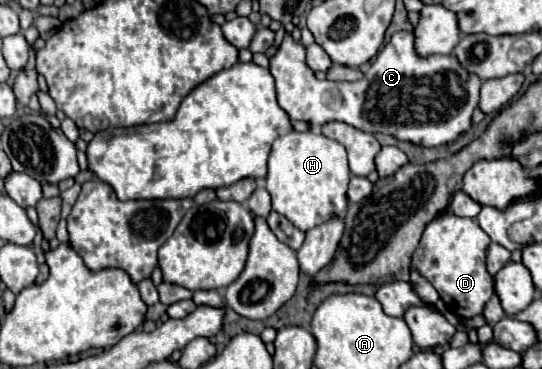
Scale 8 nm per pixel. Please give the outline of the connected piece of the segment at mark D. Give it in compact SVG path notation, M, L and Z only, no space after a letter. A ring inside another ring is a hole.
M442 212L424 230L410 268L424 276L440 294L452 314L460 318L480 316L486 302L494 294L494 278L486 270L486 248L490 238L472 218L458 218L452 212Z

